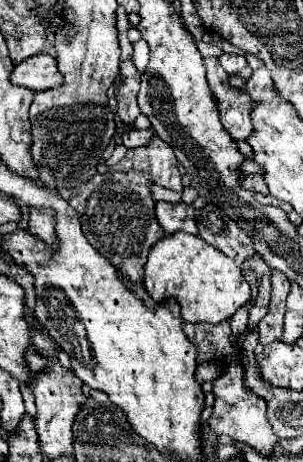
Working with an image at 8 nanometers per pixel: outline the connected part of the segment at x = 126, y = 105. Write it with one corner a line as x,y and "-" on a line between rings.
127,61
121,65
121,87
117,93
117,109
119,109
119,119
123,123
127,123
131,127
131,121
135,121
135,117
139,115
139,107
137,107
137,91
139,91
139,71
135,69
133,61

